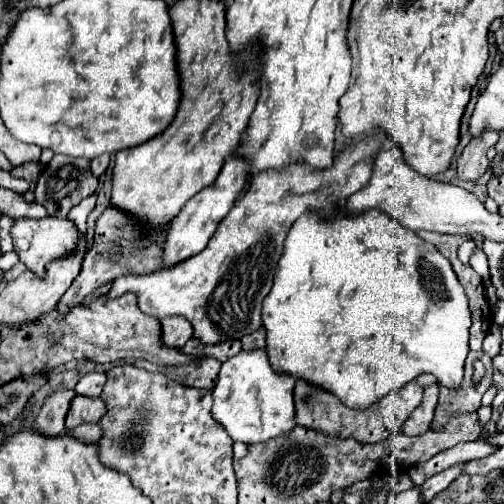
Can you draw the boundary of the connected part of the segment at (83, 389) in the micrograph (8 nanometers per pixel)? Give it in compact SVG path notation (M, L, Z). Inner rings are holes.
M91 372L79 380L79 384L75 386L75 392L81 396L97 398L103 390L103 384L105 384L105 374L103 372Z

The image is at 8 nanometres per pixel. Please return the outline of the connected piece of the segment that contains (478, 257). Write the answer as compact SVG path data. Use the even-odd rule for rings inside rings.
M477 250L471 258L471 268L483 278L483 282L489 282L489 264L487 264L487 256L483 254L483 250Z

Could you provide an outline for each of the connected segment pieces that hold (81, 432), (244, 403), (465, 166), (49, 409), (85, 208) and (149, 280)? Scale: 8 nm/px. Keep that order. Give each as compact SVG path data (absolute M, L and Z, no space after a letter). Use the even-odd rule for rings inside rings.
M81 424L73 430L67 430L65 434L73 436L77 440L85 440L85 442L97 442L101 438L101 430L99 430L97 424Z
M257 348L253 352L241 350L221 366L219 382L213 388L213 418L225 426L227 434L233 440L245 444L257 444L285 436L285 432L291 432L297 426L293 388L295 378L285 376L285 372L273 372L265 348Z
M485 132L481 138L469 142L469 146L463 150L463 154L457 158L457 174L461 180L477 180L485 174L489 168L489 160L485 156L487 146L493 146L495 132Z
M57 390L57 392L53 392L45 400L33 428L41 436L49 436L49 438L63 434L65 432L65 414L69 410L69 404L71 404L73 396L75 396L73 390Z
M89 196L89 198L81 200L75 208L71 208L71 212L67 216L69 220L73 220L77 224L77 228L79 228L81 234L85 232L85 220L87 220L87 214L93 210L93 206L95 206L95 196Z
M373 128L361 142L351 142L345 146L335 158L329 168L309 168L305 162L289 162L279 170L265 170L253 176L249 192L245 192L233 210L221 220L217 232L209 240L207 248L199 252L197 256L191 256L189 260L181 260L175 266L161 268L151 272L149 276L119 276L113 280L109 292L105 294L107 300L119 298L125 292L135 292L141 304L141 310L149 316L155 318L167 318L173 314L183 314L191 326L193 326L193 336L199 338L205 344L215 344L215 342L225 342L225 340L235 340L243 338L245 334L257 330L261 322L261 304L263 298L269 294L269 288L273 286L273 276L277 270L277 260L281 258L283 246L287 232L291 230L293 222L307 210L319 210L323 214L331 214L337 210L353 192L361 190L371 176L373 170L373 160L379 150L383 150L383 142L389 136L381 132L379 128Z

